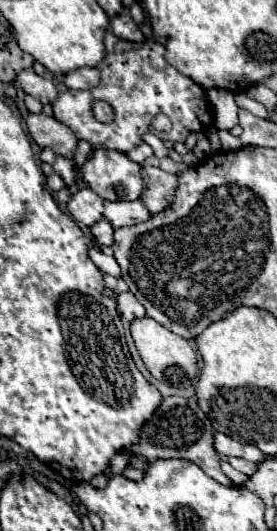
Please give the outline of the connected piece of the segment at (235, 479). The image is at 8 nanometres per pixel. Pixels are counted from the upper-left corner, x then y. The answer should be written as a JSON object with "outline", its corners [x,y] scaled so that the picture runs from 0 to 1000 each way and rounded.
{"outline":[[[801,866],[801,889],[838,904],[838,911],[845,911],[845,915],[881,915],[881,911],[888,911],[888,904],[895,904],[895,896],[888,896],[888,893],[874,893],[874,889],[845,885],[816,866]]]}

